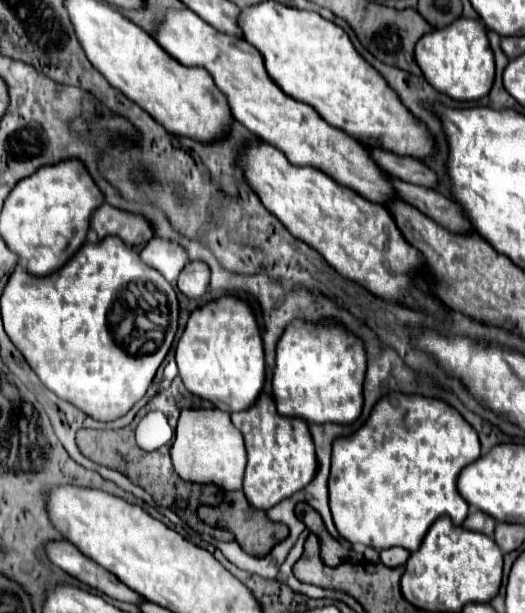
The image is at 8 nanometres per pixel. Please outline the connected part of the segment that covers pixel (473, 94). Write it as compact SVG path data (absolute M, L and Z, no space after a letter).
M459 17L455 23L423 35L415 47L415 61L425 79L441 93L457 101L475 101L489 93L495 77L493 51L485 27L477 19Z

